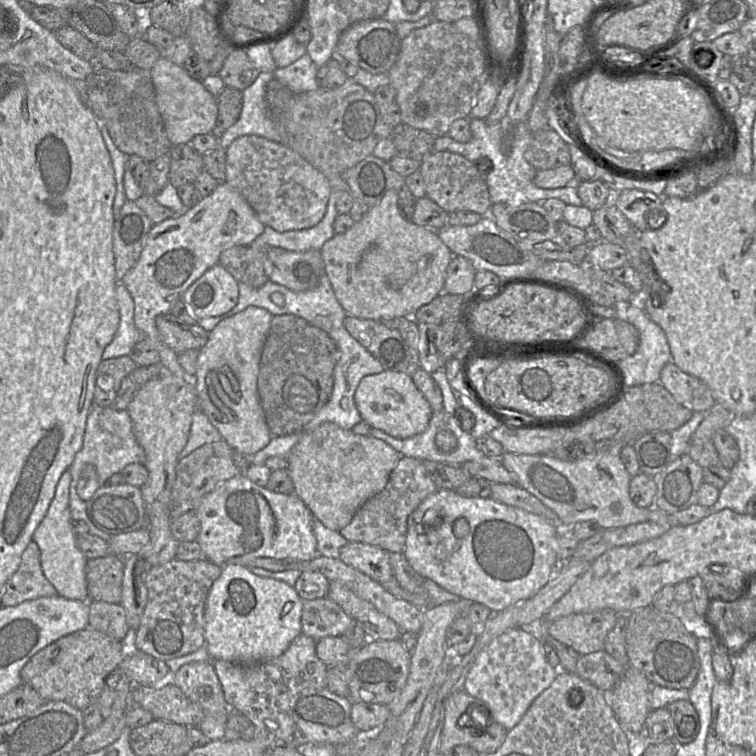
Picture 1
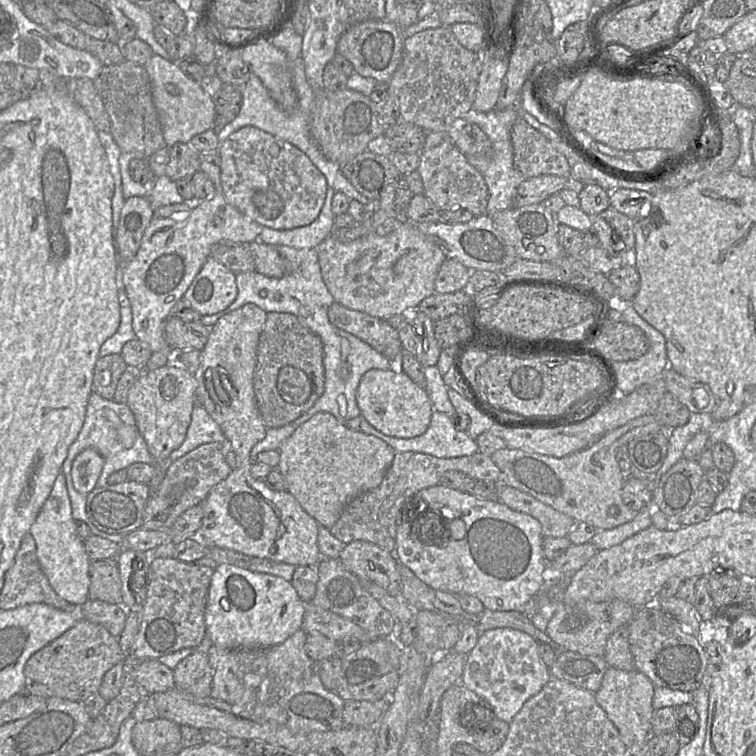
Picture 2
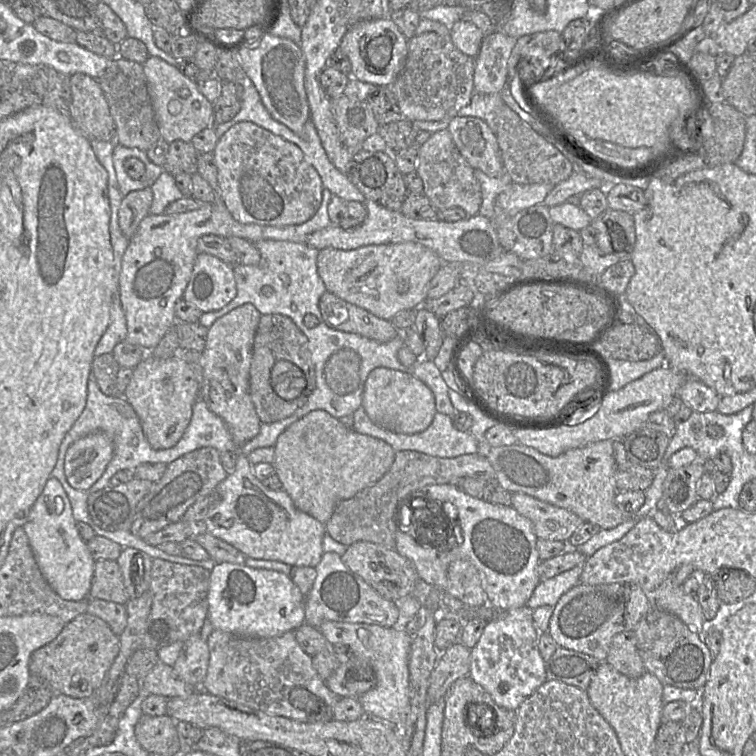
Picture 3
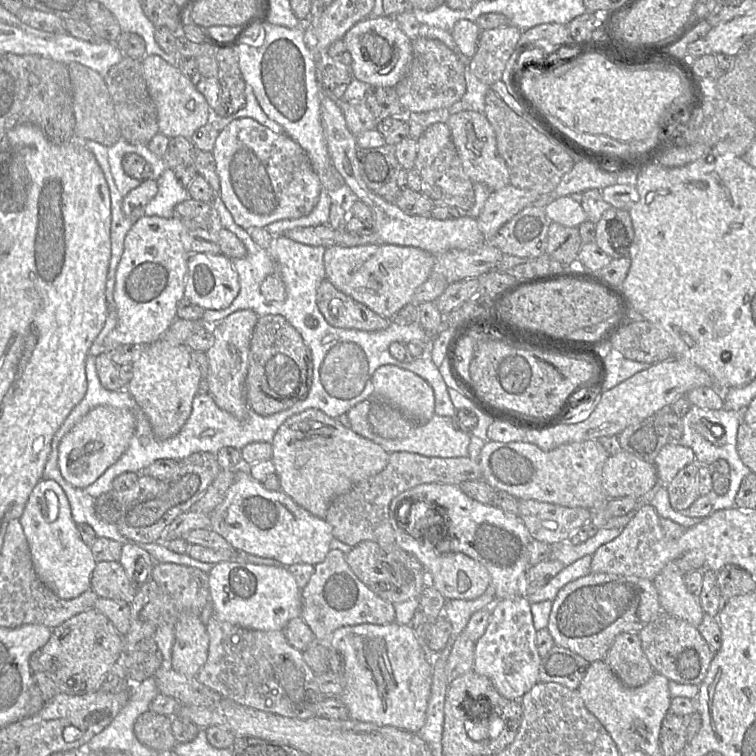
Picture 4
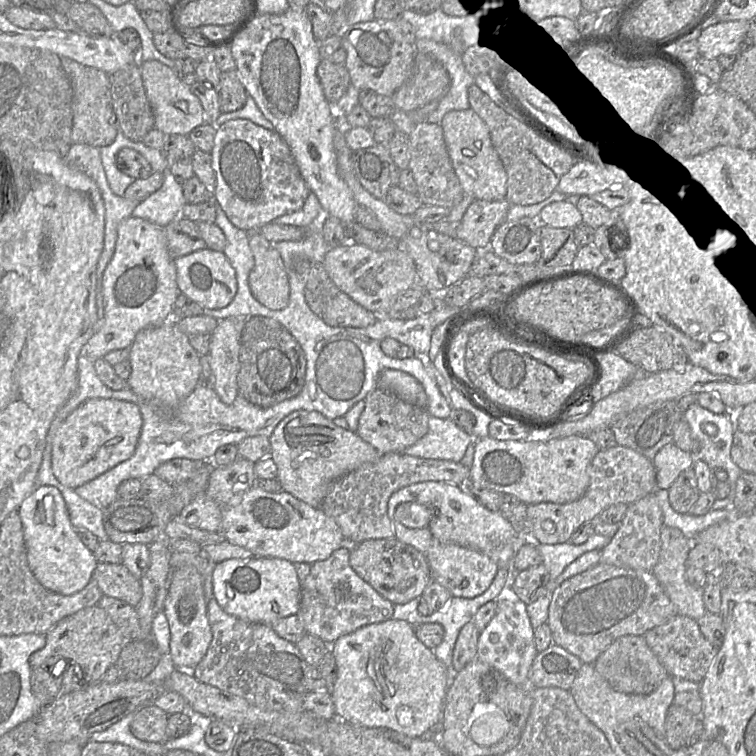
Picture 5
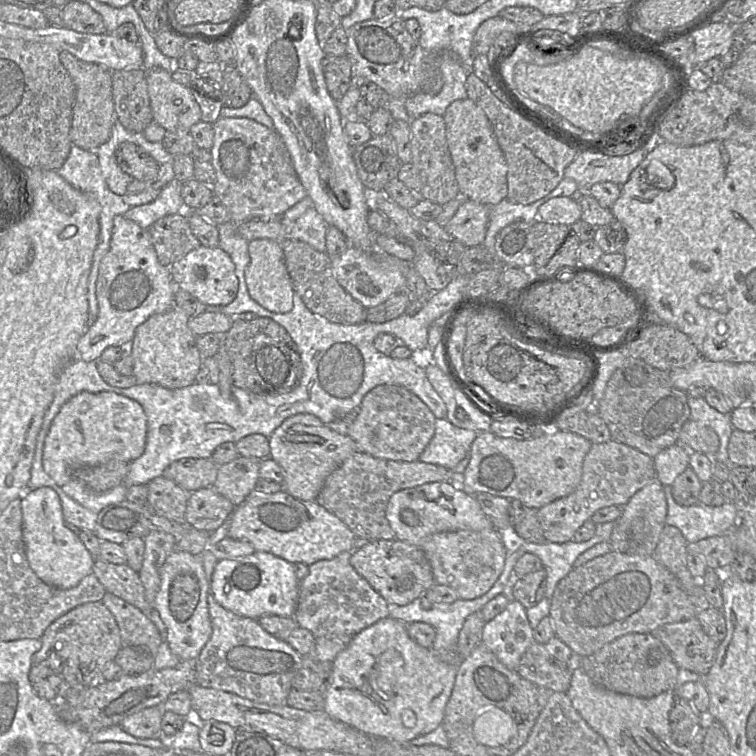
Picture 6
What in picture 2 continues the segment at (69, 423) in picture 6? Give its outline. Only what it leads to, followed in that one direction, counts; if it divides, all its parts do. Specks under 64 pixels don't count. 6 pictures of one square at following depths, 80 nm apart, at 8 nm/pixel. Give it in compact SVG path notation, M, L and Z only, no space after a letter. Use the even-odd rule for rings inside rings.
M87 448L80 452L74 459L71 469L74 488L85 495L90 493L96 488L103 466L104 459L97 450Z

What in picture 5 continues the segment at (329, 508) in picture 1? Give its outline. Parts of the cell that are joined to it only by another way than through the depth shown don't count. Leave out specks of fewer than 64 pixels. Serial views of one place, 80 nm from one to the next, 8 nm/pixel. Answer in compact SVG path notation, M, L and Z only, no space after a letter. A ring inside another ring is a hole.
M298 410L286 416L269 437L270 457L277 466L277 479L282 491L314 508L321 508L330 485L360 467L374 462L379 452L356 432L343 429L316 411Z

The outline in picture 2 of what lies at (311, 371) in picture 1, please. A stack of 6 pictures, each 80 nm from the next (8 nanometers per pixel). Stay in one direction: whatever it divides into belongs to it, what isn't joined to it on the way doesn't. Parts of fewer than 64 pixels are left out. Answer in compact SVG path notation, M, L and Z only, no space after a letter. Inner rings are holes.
M268 312L258 341L253 386L257 407L267 429L295 421L315 404L325 390L320 337L291 313Z

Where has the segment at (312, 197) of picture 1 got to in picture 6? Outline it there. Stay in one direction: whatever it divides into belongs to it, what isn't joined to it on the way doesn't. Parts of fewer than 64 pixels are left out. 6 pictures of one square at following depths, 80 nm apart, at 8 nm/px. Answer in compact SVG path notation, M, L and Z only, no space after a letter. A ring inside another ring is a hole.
M244 117L219 118L212 125L214 143L209 151L216 172L212 189L228 209L233 223L274 220L307 196L290 153L275 129Z

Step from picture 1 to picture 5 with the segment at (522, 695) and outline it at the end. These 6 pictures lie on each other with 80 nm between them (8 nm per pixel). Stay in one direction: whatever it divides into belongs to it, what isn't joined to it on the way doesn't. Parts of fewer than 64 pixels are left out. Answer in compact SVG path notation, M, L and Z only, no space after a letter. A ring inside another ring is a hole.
M506 591L497 601L496 614L480 633L477 658L494 667L513 684L529 686L528 673L538 651L534 642L534 628L527 613L527 604Z

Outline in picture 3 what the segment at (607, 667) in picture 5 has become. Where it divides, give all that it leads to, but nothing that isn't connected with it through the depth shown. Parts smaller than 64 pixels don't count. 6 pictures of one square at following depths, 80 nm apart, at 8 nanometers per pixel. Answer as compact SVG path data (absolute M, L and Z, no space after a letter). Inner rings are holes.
M632 630L620 632L613 637L605 661L631 679L639 678L646 672L637 650L636 634Z

